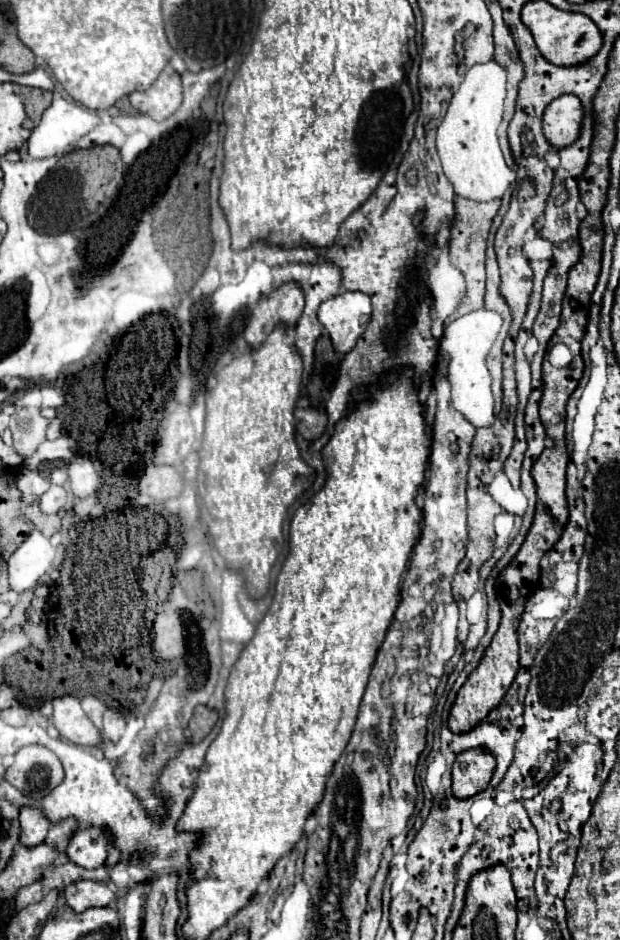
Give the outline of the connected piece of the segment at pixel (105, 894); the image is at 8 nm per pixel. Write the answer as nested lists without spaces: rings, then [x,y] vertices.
[[[77,880],[65,886],[65,900],[75,912],[83,912],[93,906],[107,906],[115,900],[109,884],[95,880]]]

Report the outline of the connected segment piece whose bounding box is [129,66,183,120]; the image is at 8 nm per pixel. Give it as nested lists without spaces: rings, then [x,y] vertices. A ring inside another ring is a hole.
[[[167,66],[153,82],[153,86],[149,86],[147,90],[133,92],[129,100],[131,106],[137,108],[139,112],[155,120],[165,120],[181,106],[183,100],[181,76],[171,66]]]

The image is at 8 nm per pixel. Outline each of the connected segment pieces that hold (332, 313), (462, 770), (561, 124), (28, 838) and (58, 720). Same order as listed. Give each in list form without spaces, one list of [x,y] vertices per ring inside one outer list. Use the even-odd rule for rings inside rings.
[[[341,292],[319,306],[319,322],[325,326],[339,354],[353,350],[371,318],[371,298],[363,292]]]
[[[481,748],[459,754],[453,764],[453,796],[467,800],[483,792],[491,782],[493,770],[495,758]]]
[[[559,96],[545,108],[543,132],[545,138],[557,148],[565,148],[577,142],[577,138],[581,136],[581,124],[583,106],[577,96]]]
[[[23,806],[21,808],[21,844],[23,846],[37,846],[47,838],[49,830],[49,818],[43,814],[41,808],[35,806]]]
[[[75,696],[53,700],[53,726],[59,730],[61,738],[79,746],[95,746],[101,742],[99,730],[91,724]]]

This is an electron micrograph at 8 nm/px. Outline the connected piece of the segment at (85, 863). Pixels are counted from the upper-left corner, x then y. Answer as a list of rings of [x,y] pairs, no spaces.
[[[85,824],[77,828],[75,836],[71,838],[67,856],[71,858],[71,862],[83,868],[99,868],[105,866],[107,862],[107,850],[109,850],[109,840],[105,838],[103,830]]]

